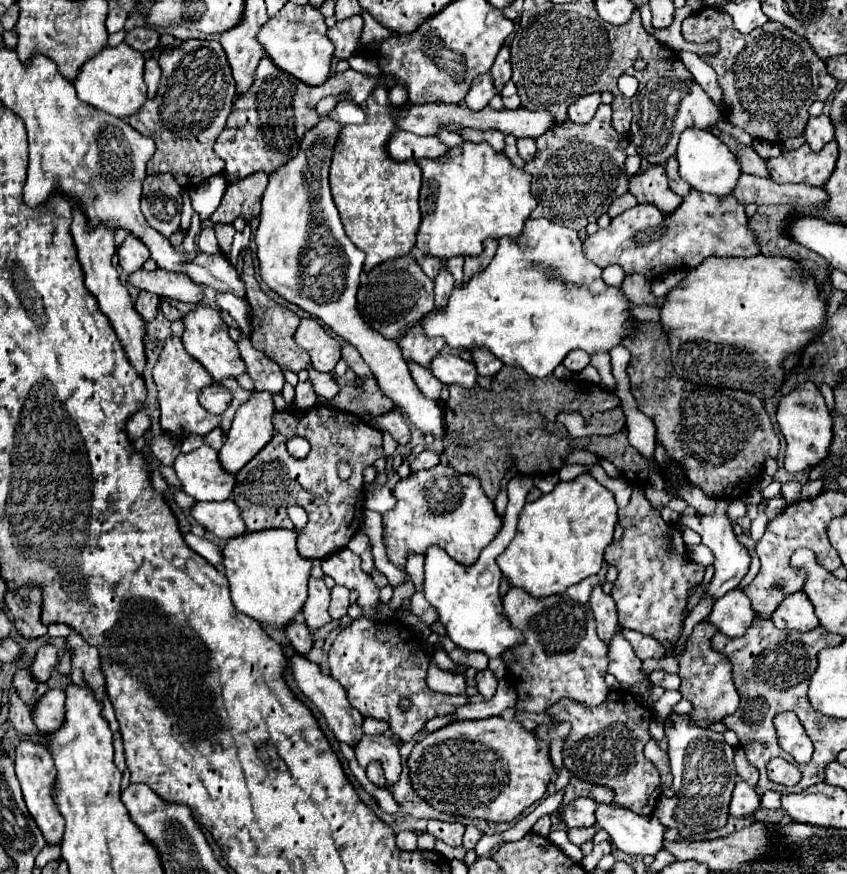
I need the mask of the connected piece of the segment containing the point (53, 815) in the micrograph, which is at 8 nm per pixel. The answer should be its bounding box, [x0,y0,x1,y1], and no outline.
[15,739,63,845]

